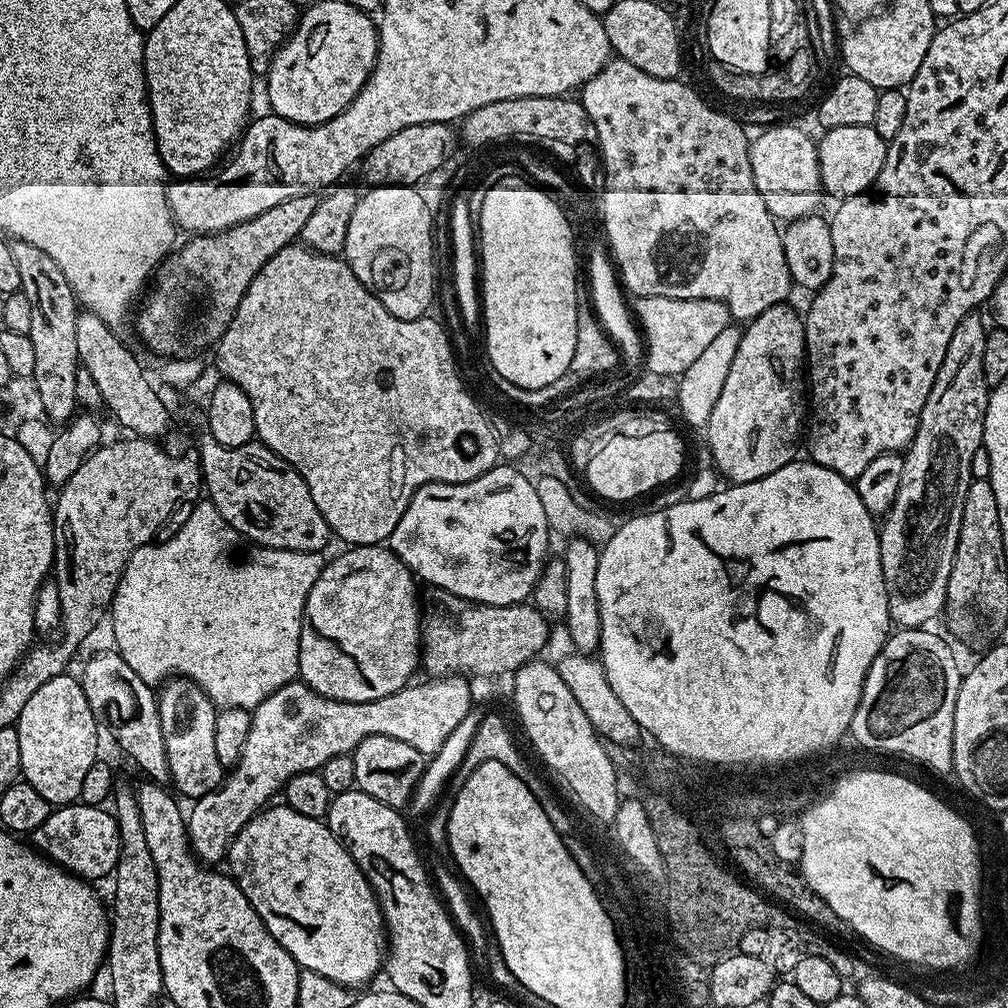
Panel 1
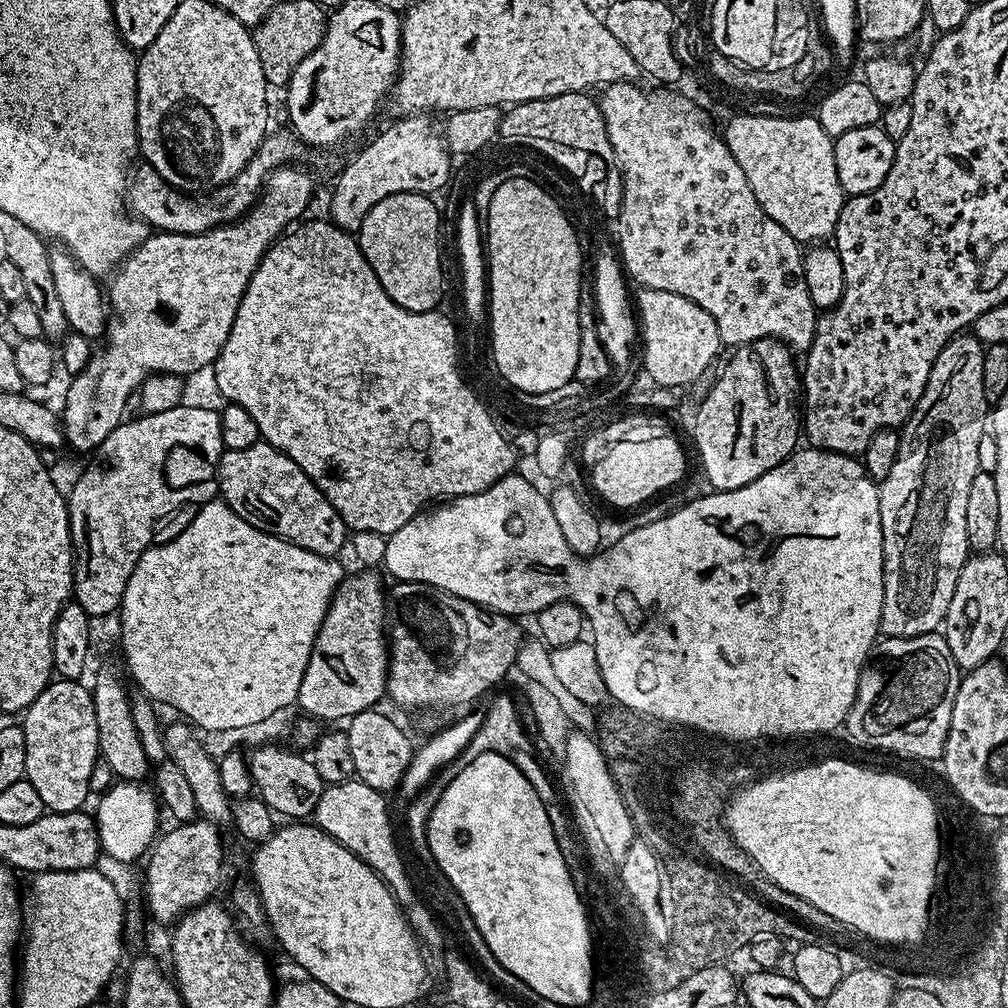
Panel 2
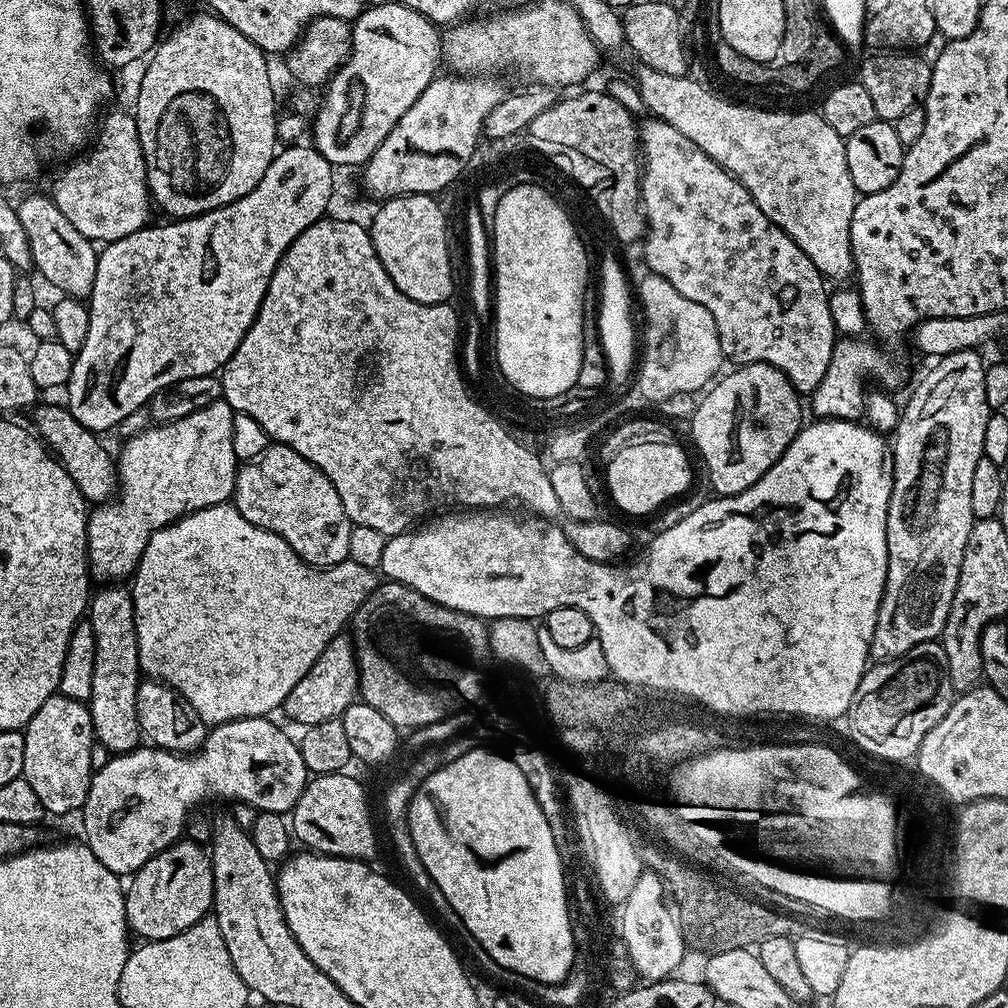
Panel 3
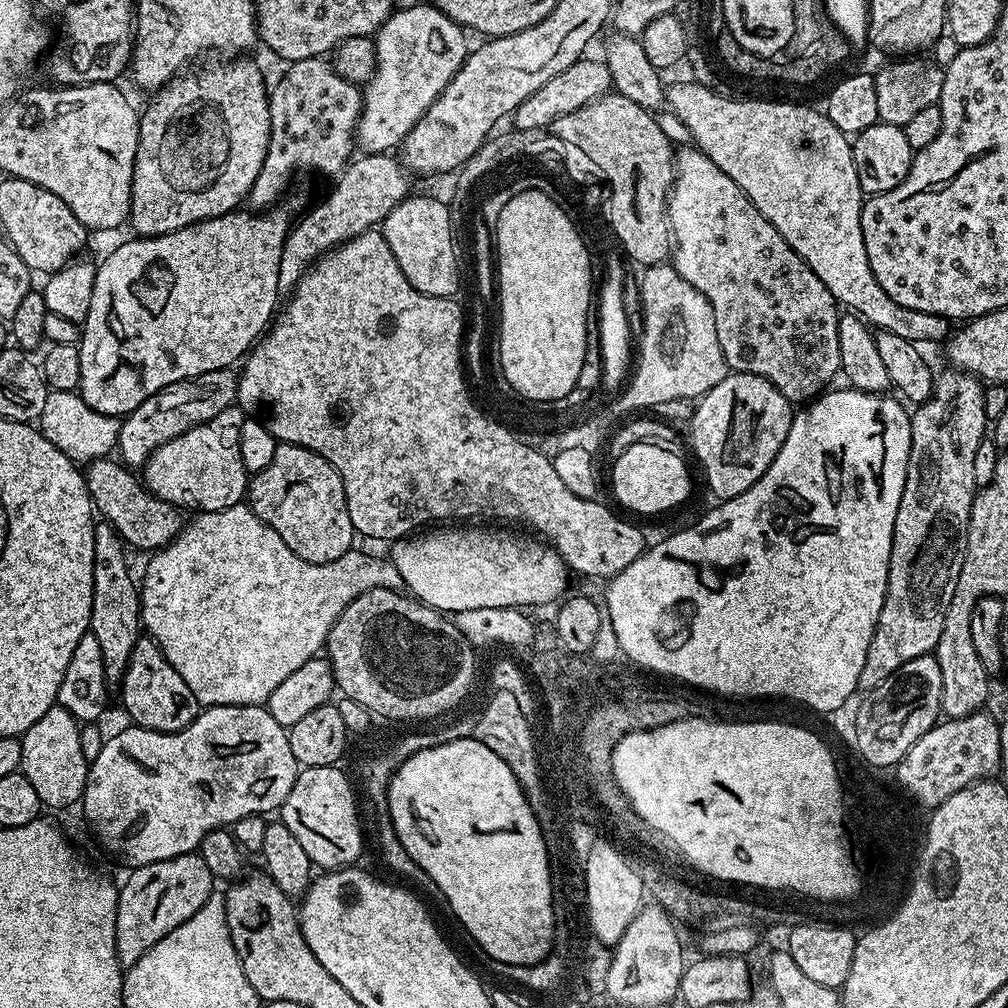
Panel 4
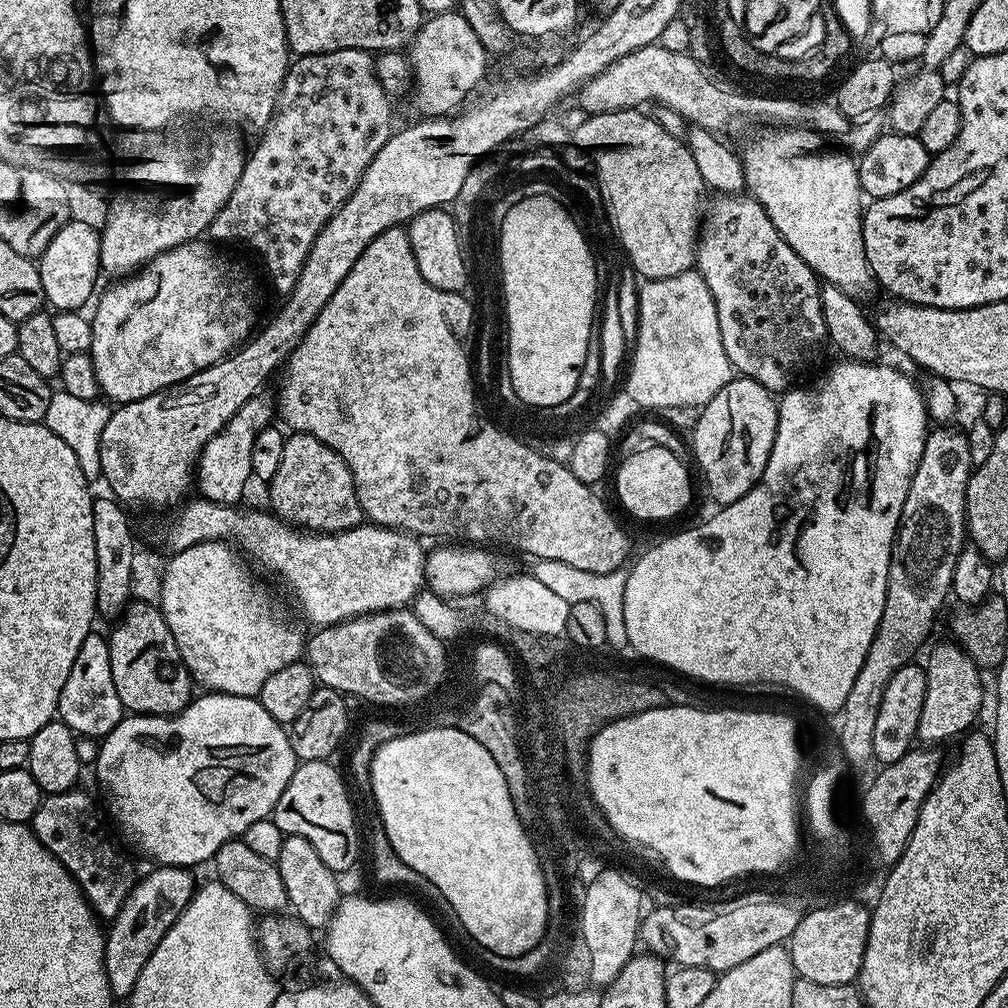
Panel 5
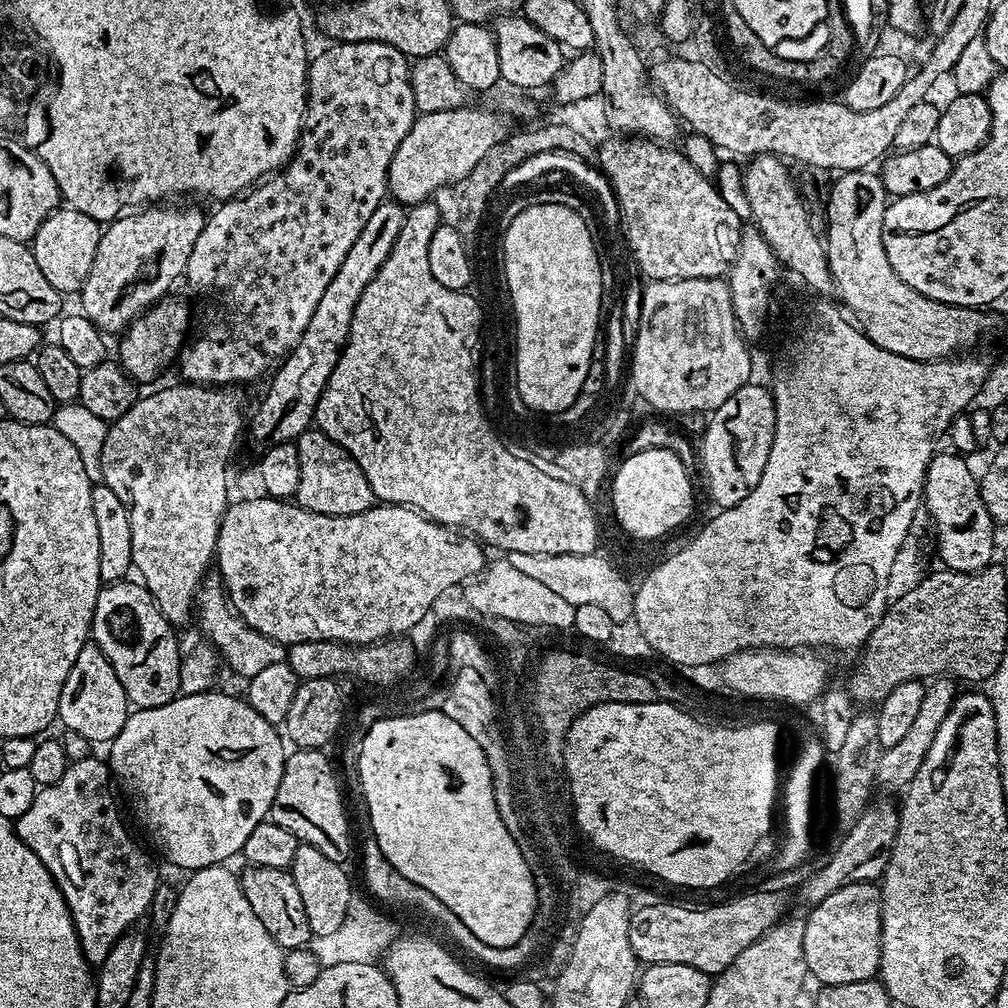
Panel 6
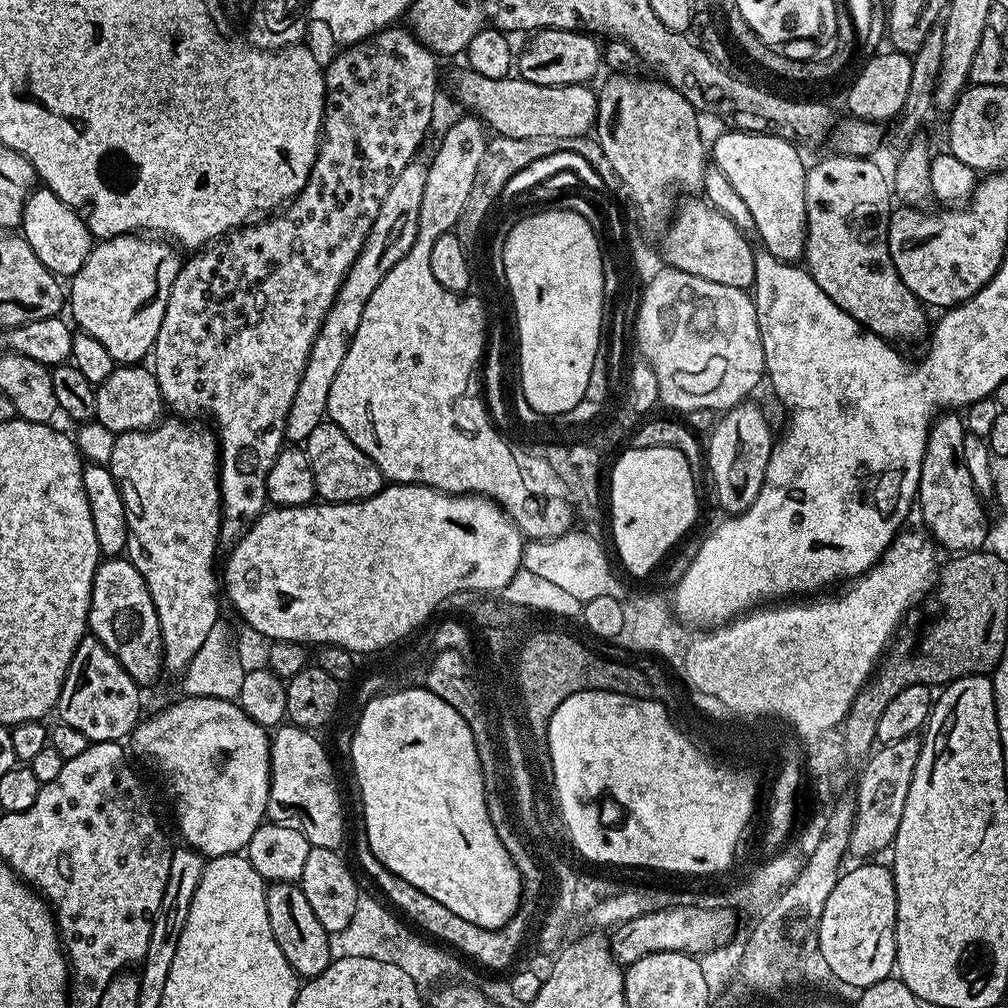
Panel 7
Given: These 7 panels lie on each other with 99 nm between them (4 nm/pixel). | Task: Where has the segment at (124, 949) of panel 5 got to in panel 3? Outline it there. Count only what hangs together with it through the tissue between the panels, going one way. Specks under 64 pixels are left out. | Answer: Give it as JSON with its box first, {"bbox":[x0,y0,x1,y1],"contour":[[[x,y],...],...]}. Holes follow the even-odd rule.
{"bbox":[124,838,214,941],"contour":[[[184,838],[162,850],[150,862],[146,862],[131,877],[132,885],[127,885],[124,893],[124,905],[126,906],[126,918],[128,927],[133,933],[141,937],[141,941],[165,940],[174,938],[179,932],[185,932],[190,926],[194,926],[199,920],[209,915],[212,911],[212,899],[214,898],[214,874],[212,873],[211,855],[201,845],[193,844],[191,840]]]}

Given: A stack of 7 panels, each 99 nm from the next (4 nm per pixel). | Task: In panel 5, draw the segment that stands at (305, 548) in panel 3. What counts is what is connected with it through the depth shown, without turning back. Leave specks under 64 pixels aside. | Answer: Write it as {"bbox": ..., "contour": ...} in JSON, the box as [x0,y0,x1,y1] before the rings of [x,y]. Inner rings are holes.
{"bbox":[270,432,366,532],"contour":[[[292,432],[285,437],[281,462],[270,488],[271,507],[293,527],[314,532],[345,532],[365,523],[366,517],[354,490],[354,478],[346,462],[330,450],[330,446],[305,432]]]}

